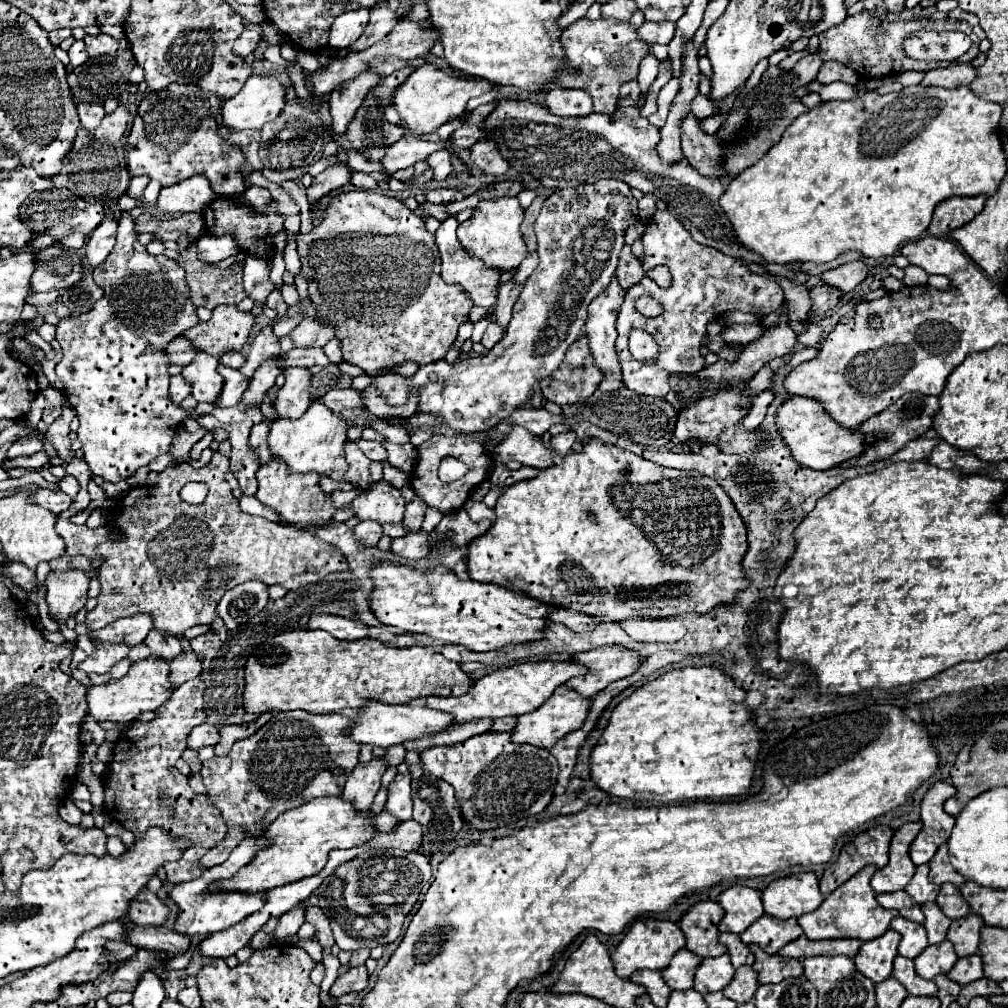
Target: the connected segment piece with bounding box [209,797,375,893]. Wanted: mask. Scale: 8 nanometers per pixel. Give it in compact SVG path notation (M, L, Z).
M319 797L307 805L301 805L299 809L283 811L263 833L263 839L269 845L259 849L253 861L239 869L231 879L215 881L209 891L215 893L215 889L227 889L237 893L263 893L267 889L317 875L325 867L327 853L331 849L349 849L361 845L363 841L371 839L371 833L375 833L371 813L359 815L353 805L341 797Z

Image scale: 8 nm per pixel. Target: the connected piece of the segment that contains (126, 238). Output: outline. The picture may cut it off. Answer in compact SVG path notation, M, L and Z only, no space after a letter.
M121 213L121 219L119 219L119 229L117 229L117 243L111 251L111 255L93 271L93 281L105 291L103 299L99 299L93 309L89 313L81 313L81 315L75 315L71 313L69 317L63 317L57 325L57 341L63 349L63 359L57 363L55 367L55 373L59 377L59 381L63 383L63 393L67 397L67 401L71 403L71 407L77 411L77 417L81 421L81 427L77 431L77 437L79 441L83 443L83 453L85 453L85 461L91 469L93 475L99 475L103 477L105 481L113 481L113 483L119 483L123 481L125 477L129 477L131 473L135 473L141 465L147 465L149 461L153 461L155 457L163 455L169 451L171 447L171 441L177 433L177 427L183 419L189 417L187 411L183 411L179 405L173 405L171 399L169 399L169 373L167 373L167 357L165 357L165 345L179 337L185 329L193 327L199 319L197 319L197 313L195 313L195 305L191 303L189 299L189 289L187 289L187 283L185 283L185 273L183 273L183 267L177 265L175 259L171 257L165 257L165 255L149 255L145 251L145 247L137 241L137 233L135 233L135 221L129 213Z

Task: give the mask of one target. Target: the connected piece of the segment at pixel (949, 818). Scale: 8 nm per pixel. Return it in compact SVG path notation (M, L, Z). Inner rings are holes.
M935 783L921 801L921 821L923 829L917 839L911 843L909 855L915 865L929 863L935 855L937 847L945 843L955 825L955 817L943 811L943 803L955 795L955 787L951 783Z

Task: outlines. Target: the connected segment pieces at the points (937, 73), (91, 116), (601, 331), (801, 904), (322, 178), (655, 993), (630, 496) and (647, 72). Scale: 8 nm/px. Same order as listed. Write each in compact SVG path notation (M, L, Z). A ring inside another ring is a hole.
M949 65L945 69L927 71L921 85L953 89L953 87L969 85L973 81L973 77L975 77L975 69L971 65Z
M79 103L79 105L77 105L77 111L79 111L81 127L85 127L87 131L95 131L95 127L97 127L97 125L101 123L101 119L105 117L103 105L97 105L97 103Z
M613 277L609 287L591 301L589 317L585 323L585 333L589 337L589 349L593 361L595 365L599 365L603 377L621 377L621 365L615 351L615 339L617 339L615 319L623 303L623 295L625 289Z
M793 873L775 879L763 891L765 913L779 919L801 917L815 911L823 901L815 873Z
M339 145L339 149L337 149L337 159L339 159L339 163L329 165L323 173L319 173L319 175L313 179L311 187L307 189L307 197L309 197L311 205L313 205L319 197L323 197L323 195L327 195L327 193L343 187L345 183L349 183L349 179L351 179L351 169L349 169L349 165L347 165L347 151L345 151L341 145Z
M639 969L639 973L633 973L629 977L633 983L639 983L647 989L649 997L651 997L651 1003L657 1005L657 1007L667 1007L667 999L669 999L669 993L671 989L665 985L663 977L661 977L661 971L655 973L655 971L645 971L645 969Z
M595 437L587 439L581 451L571 451L569 455L565 455L561 465L551 465L551 469L541 469L537 477L507 487L503 495L497 499L495 515L497 519L491 525L491 529L485 535L471 541L469 545L467 571L471 579L479 583L511 585L513 589L519 589L527 593L529 597L535 597L537 601L543 601L547 605L573 609L577 613L593 615L603 621L621 621L629 617L669 617L669 615L679 615L685 611L707 613L711 607L719 603L731 603L737 591L749 585L741 571L741 559L747 551L745 525L739 513L735 511L733 503L729 501L729 497L723 493L719 485L715 485L713 479L697 471L679 471L679 469L667 469L667 467L655 465L617 445L605 445L601 439L595 439Z
M649 51L647 57L643 57L643 63L639 65L639 75L637 75L637 83L639 83L641 93L645 93L651 87L651 83L657 79L657 71L659 71L659 61Z

